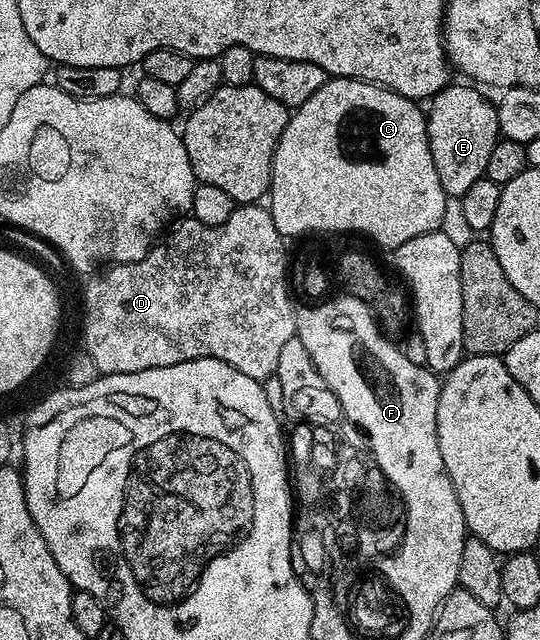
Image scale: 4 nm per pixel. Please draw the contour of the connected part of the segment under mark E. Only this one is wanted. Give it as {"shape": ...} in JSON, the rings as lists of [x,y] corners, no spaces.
{"shape":[[[449,84],[430,99],[426,117],[428,119],[428,139],[430,156],[434,156],[434,168],[438,168],[438,180],[449,198],[460,199],[474,184],[474,180],[484,177],[490,152],[502,135],[496,106],[488,103],[475,85],[455,86]]]}

